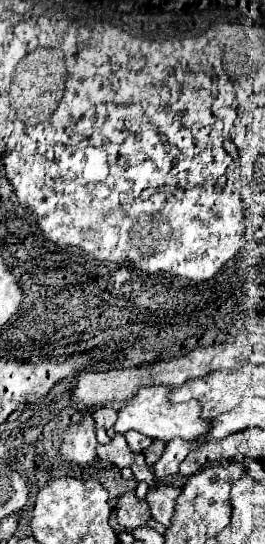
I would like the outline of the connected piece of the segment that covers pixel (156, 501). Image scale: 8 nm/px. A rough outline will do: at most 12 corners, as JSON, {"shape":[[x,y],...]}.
{"shape":[[160,486],[148,492],[152,518],[162,526],[172,524],[180,490]]}

